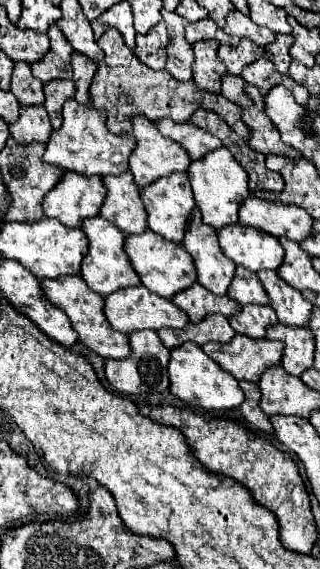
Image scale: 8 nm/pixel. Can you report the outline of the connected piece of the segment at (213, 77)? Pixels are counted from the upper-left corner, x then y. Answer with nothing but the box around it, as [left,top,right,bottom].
[193,39,227,93]

